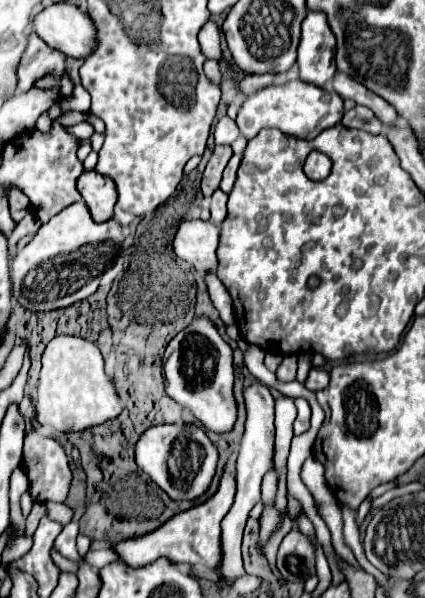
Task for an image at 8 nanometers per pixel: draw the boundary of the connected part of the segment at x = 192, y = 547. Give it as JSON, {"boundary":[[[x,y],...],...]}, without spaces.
{"boundary":[[[230,456],[220,486],[212,498],[208,498],[198,506],[192,506],[186,512],[180,512],[178,516],[174,516],[174,520],[168,520],[166,524],[162,524],[162,528],[156,528],[146,536],[138,536],[138,540],[118,542],[114,546],[118,560],[130,564],[132,568],[140,568],[166,556],[172,562],[176,560],[176,564],[190,564],[190,566],[202,564],[208,568],[216,568],[220,562],[220,522],[226,516],[228,508],[232,508],[234,504],[234,464],[236,464],[236,456]]]}

